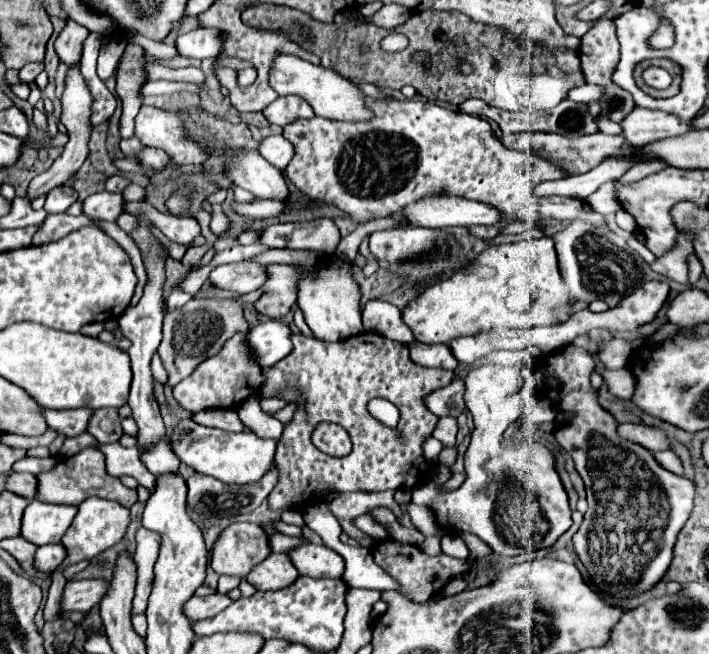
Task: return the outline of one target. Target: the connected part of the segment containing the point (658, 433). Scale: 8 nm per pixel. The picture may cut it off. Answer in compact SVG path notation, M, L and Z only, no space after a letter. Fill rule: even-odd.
M626 422L618 426L618 434L630 442L642 444L644 448L653 451L663 451L670 448L670 442L664 434L664 430L640 424L640 422Z

